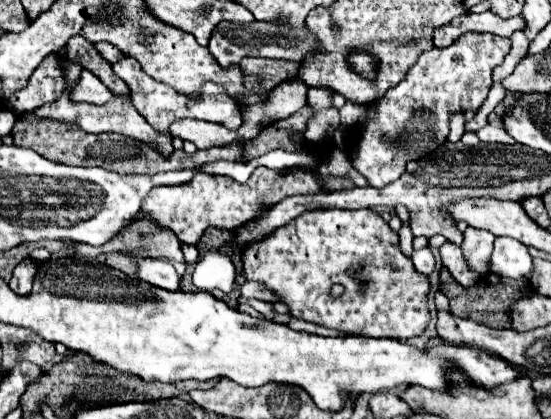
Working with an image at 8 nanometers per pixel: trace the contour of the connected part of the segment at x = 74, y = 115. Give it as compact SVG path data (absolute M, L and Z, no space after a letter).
M62 57L62 65L66 69L66 77L68 77L68 89L64 91L64 95L54 101L54 103L48 103L48 105L42 105L40 109L36 109L34 113L24 113L22 115L22 121L36 121L36 119L56 119L56 121L68 121L68 123L76 123L80 125L82 129L86 129L88 133L102 133L102 131L114 131L114 133L122 133L130 139L136 139L136 141L142 141L146 145L150 145L152 149L156 149L162 157L170 157L174 153L174 147L172 147L172 137L170 133L166 133L166 137L162 137L160 133L154 133L154 129L150 129L150 125L146 125L146 121L142 121L142 115L132 107L132 101L126 99L126 101L118 101L118 97L110 99L106 105L88 105L88 103L70 103L68 101L68 93L70 93L70 87L78 81L80 77L80 71L78 65L74 65L72 61L68 61L66 57Z

